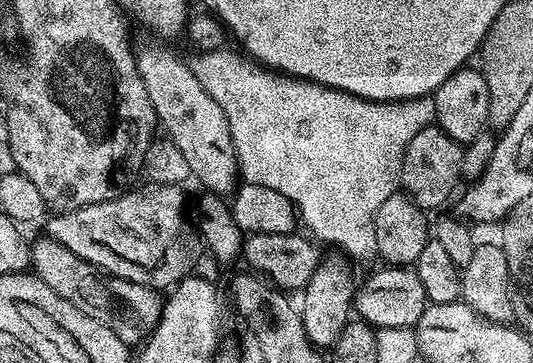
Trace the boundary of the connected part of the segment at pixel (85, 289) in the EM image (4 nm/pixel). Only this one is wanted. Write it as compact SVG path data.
M41 238L39 243L31 246L31 261L37 277L49 284L57 296L69 300L78 310L85 312L85 316L93 316L93 320L105 324L105 328L109 328L109 332L113 332L113 336L120 338L126 346L138 347L159 322L164 303L160 291L106 274L80 256L75 256L57 239Z

